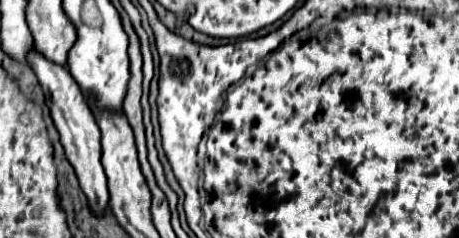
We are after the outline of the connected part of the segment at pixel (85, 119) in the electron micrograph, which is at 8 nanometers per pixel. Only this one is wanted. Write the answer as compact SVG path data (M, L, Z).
M30 49L26 59L30 61L30 67L42 85L42 91L46 95L46 105L50 107L50 113L52 113L52 121L54 121L56 129L60 131L60 141L64 145L68 161L72 163L72 167L76 171L80 187L88 199L90 211L100 217L108 207L108 187L106 187L106 175L104 175L104 169L100 163L100 129L94 121L94 115L90 113L90 107L84 99L78 83L74 81L74 77L70 77L70 71L66 69L66 65L50 63L36 49Z

